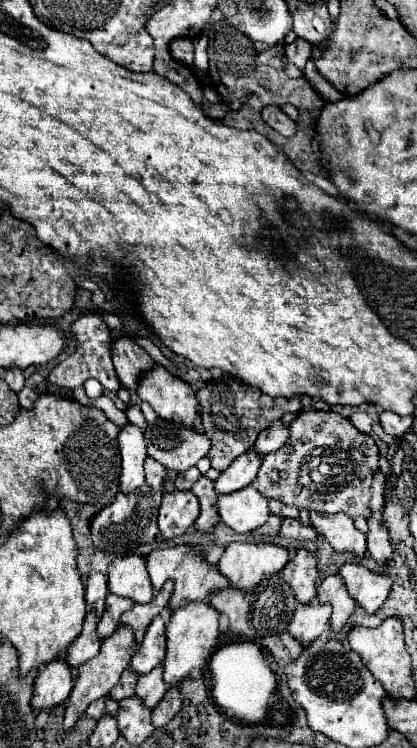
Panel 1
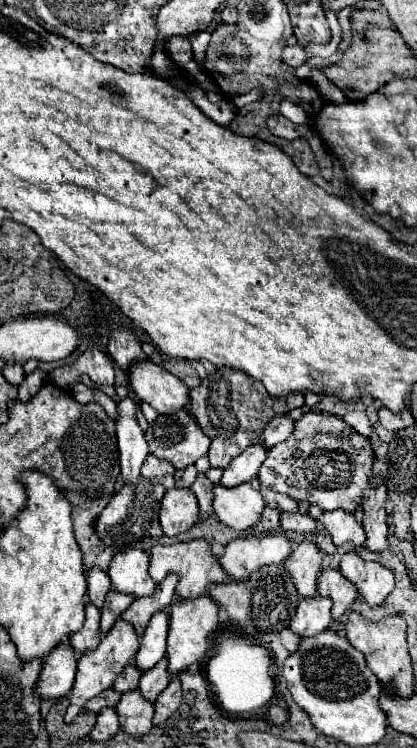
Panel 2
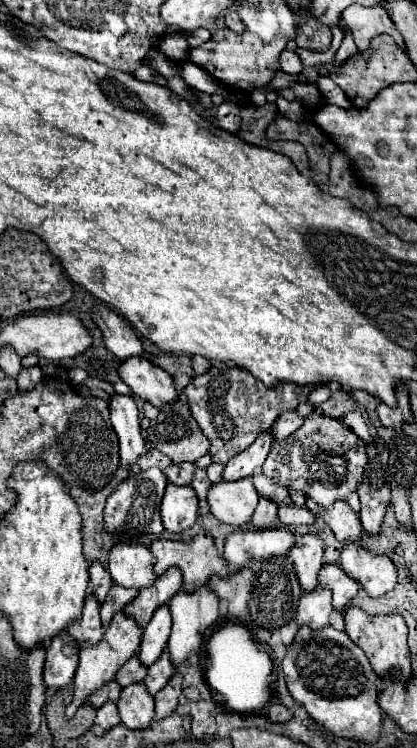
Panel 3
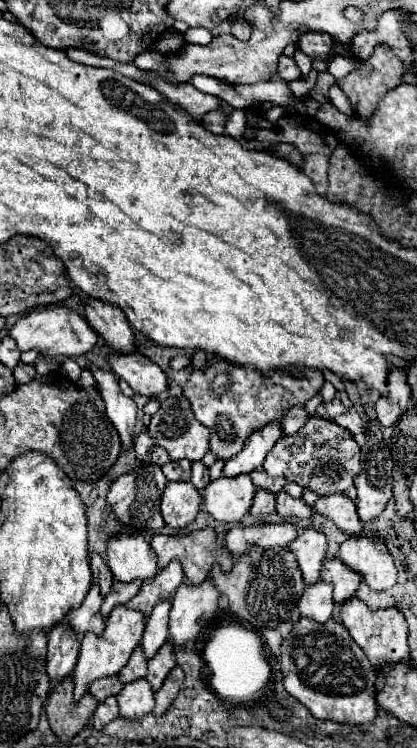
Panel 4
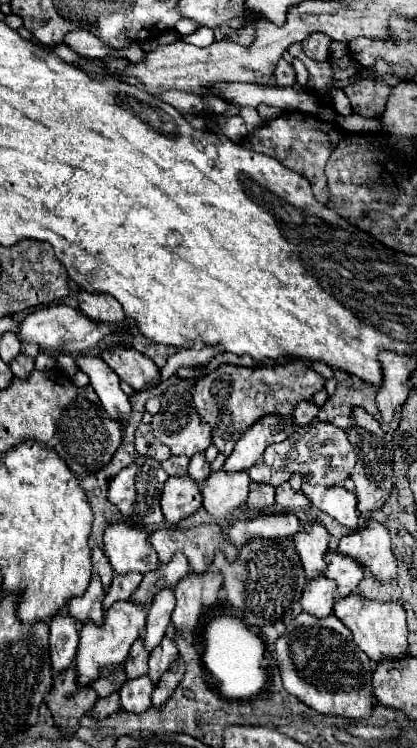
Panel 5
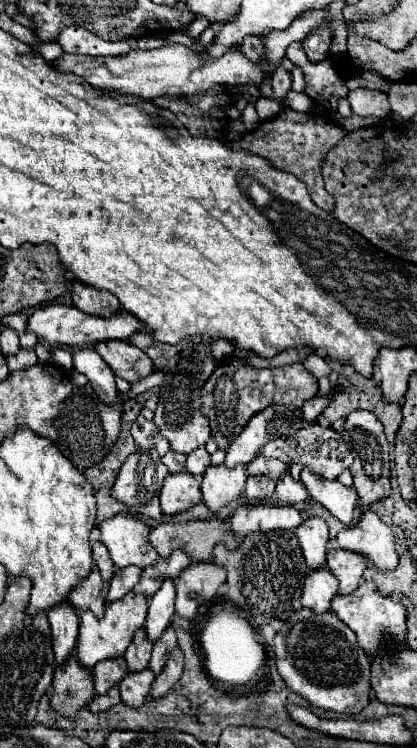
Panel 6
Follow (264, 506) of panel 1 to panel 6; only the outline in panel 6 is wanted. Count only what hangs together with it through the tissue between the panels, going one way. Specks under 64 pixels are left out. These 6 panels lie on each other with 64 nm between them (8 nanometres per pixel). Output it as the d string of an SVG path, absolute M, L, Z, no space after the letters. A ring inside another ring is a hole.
M224 464L220 466L210 466L206 474L202 476L202 502L212 510L218 512L222 506L238 500L244 494L246 488L246 466L236 466L236 468L226 468Z

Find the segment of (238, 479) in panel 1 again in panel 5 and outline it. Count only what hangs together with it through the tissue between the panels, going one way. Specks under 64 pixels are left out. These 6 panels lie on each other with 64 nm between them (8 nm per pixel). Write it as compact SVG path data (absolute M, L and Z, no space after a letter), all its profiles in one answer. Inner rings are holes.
M278 414L266 416L258 420L246 436L242 436L234 448L234 452L224 462L224 472L240 472L256 466L262 460L264 450L270 444L286 440L294 432L292 416L286 416L284 420Z

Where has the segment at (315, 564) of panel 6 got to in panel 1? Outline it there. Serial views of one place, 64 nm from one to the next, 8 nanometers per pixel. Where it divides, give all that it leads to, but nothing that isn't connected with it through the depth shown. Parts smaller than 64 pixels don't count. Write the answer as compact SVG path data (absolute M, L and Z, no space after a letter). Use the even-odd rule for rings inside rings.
M300 548L296 556L284 566L282 574L298 602L310 604L316 598L316 582L318 582L316 558L310 556L308 550Z

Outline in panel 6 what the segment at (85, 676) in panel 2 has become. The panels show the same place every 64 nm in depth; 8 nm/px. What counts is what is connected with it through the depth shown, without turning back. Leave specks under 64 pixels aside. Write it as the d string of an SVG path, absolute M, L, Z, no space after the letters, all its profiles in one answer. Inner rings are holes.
M132 592L120 600L114 600L112 604L106 604L106 612L102 620L96 620L92 612L84 612L80 616L80 636L78 636L78 650L76 650L78 662L86 666L86 670L92 670L96 662L124 656L126 648L134 638L134 632L144 626L146 612L148 612L146 596L138 596Z

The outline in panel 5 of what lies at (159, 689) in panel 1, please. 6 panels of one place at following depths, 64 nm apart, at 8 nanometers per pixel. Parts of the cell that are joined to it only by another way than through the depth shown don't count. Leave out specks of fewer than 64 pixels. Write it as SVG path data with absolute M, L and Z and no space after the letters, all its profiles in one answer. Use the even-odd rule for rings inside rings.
M164 638L158 648L150 654L150 660L148 660L148 676L152 680L152 684L158 684L160 676L170 668L170 664L178 658L178 648L174 644L172 638Z

